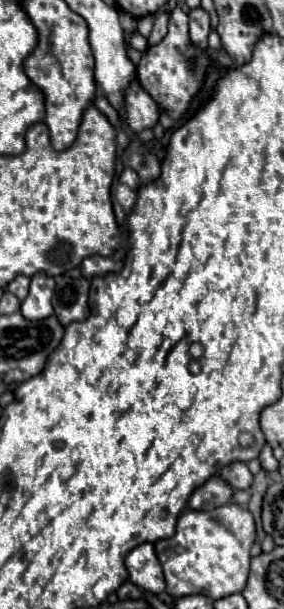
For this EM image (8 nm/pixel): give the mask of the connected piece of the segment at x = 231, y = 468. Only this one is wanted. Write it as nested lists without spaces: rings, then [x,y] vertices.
[[[231,463],[231,465],[225,465],[221,471],[219,471],[219,477],[229,483],[233,489],[249,489],[251,483],[253,483],[253,475],[249,473],[247,465],[245,463]]]

